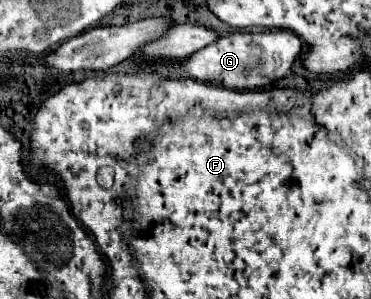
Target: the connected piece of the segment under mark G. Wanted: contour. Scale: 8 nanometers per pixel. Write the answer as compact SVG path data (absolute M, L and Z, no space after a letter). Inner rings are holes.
M288 30L258 32L258 34L236 32L222 36L216 44L210 44L210 48L192 54L190 60L186 62L186 68L196 80L214 86L256 88L256 86L266 86L290 74L294 60L300 54L302 54L302 40L294 32Z

